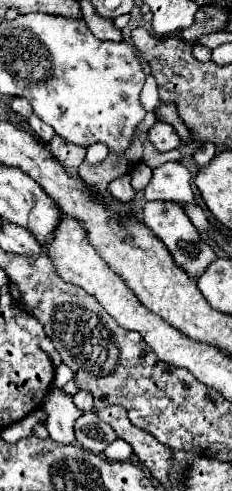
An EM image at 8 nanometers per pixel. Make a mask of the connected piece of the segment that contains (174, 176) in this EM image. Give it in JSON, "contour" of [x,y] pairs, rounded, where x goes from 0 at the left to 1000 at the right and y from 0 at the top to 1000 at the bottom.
{"contour":[[[728,328],[694,340],[659,344],[659,360],[642,377],[616,385],[634,409],[772,409],[772,413],[841,413],[823,377],[823,352],[763,328]]]}

